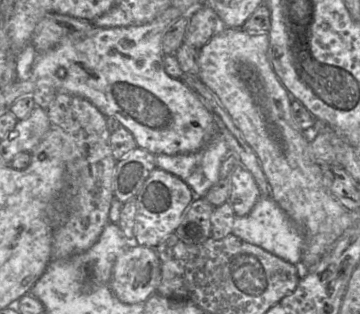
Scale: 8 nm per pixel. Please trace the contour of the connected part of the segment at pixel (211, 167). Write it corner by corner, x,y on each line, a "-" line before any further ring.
217,132
198,151
155,155
155,165
182,179
196,197
204,197
220,179
220,167
228,154
229,147
223,136

